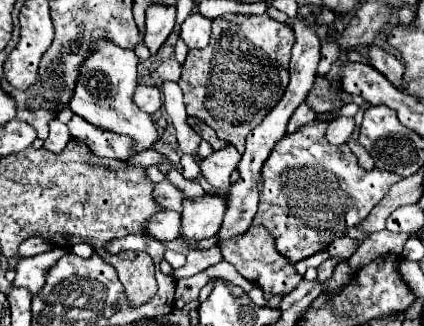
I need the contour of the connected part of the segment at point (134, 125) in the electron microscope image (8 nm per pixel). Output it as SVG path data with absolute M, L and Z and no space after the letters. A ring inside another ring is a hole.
M97 38L95 46L87 52L87 58L83 60L83 66L79 66L79 78L69 108L77 116L103 130L133 136L135 150L141 152L151 148L157 142L159 134L153 118L147 112L139 110L139 106L135 106L133 102L133 94L137 88L137 64L139 58L135 50L123 50L121 46L115 46L115 42L107 42L107 38Z

